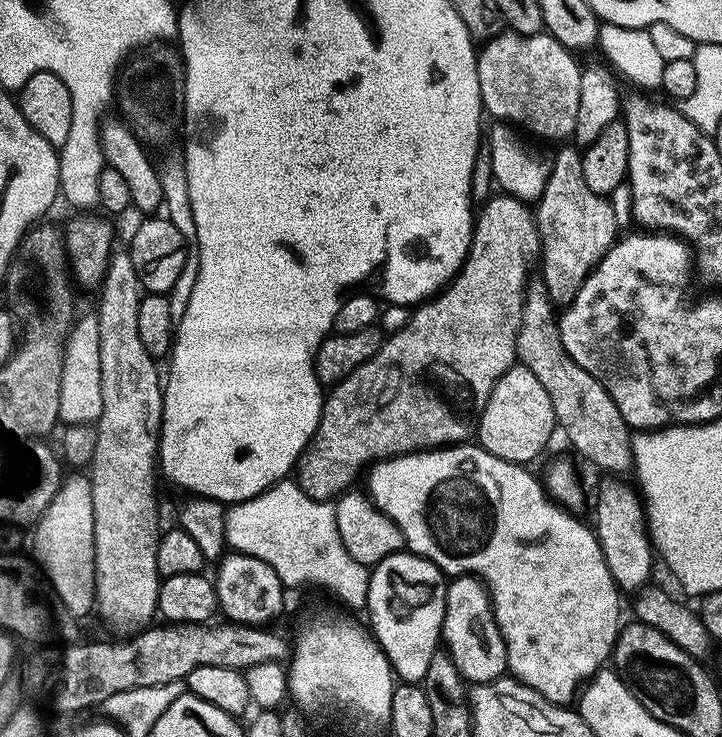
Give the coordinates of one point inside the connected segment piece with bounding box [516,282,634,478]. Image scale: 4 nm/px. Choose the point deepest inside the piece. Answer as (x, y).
(584, 410)

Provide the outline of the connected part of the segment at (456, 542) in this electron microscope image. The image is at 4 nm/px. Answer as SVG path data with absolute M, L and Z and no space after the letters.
M469 442L443 450L429 450L418 452L414 456L396 456L392 460L382 460L367 473L368 488L366 488L366 492L377 510L392 519L400 528L404 535L407 551L412 555L421 556L434 562L434 566L438 566L444 571L445 577L477 576L479 580L484 582L488 593L492 595L492 609L496 615L496 624L502 630L504 641L508 647L509 673L519 680L525 689L533 688L538 695L545 696L549 700L549 702L547 701L549 705L568 704L572 699L573 703L577 699L578 693L585 687L586 682L607 665L604 663L607 660L609 663L613 659L616 640L622 631L622 623L620 624L622 593L616 587L614 578L606 566L606 558L602 554L602 546L595 531L589 525L587 528L577 515L560 507L548 495L545 485L541 481L539 484L528 472L531 471L525 465L506 462L475 443Z

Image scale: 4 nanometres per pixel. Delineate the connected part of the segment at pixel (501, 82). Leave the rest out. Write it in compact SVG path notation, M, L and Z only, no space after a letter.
M506 30L478 52L476 65L485 113L496 122L523 130L529 137L575 137L584 77L582 64L576 60L579 59L552 36L519 36Z

